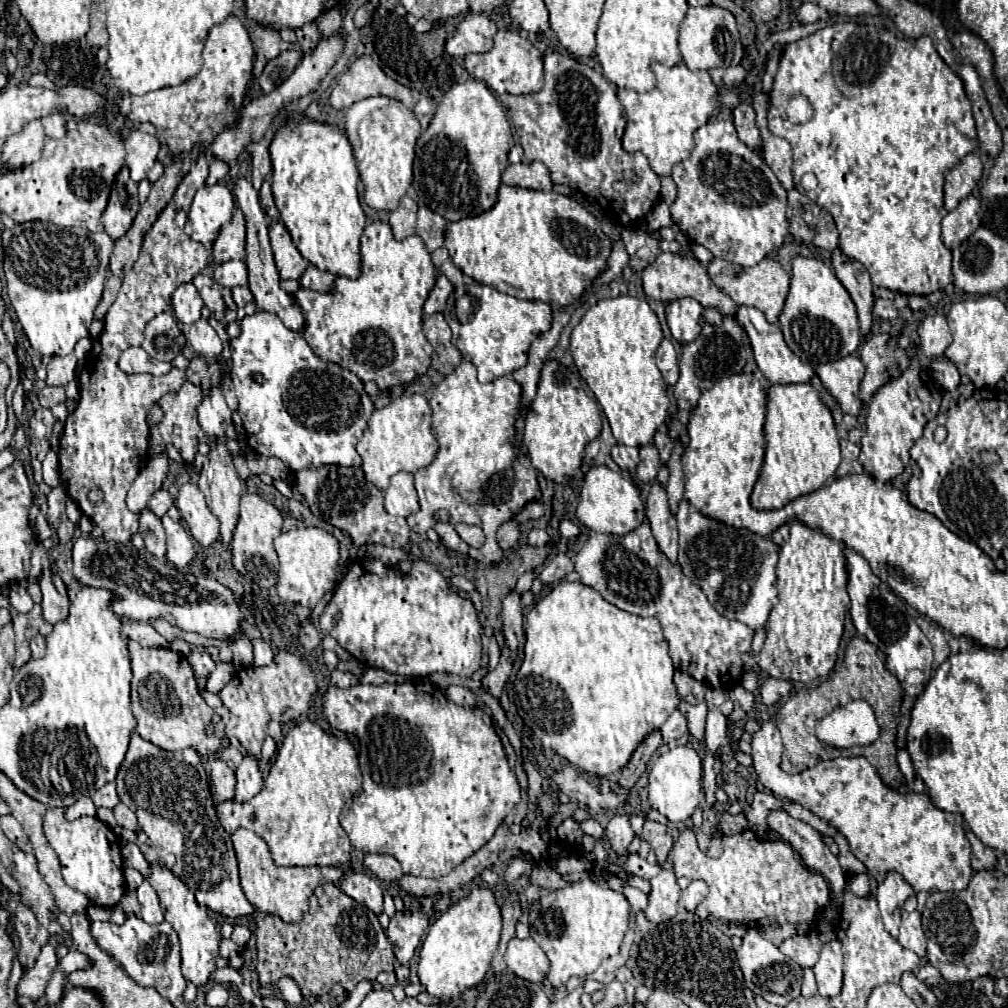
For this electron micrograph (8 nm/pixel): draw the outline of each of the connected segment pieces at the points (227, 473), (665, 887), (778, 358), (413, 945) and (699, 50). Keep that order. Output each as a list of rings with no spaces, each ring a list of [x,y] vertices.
[[[215,437],[213,439],[213,447],[209,451],[208,460],[199,473],[199,489],[205,495],[209,509],[221,521],[221,537],[219,539],[223,543],[229,543],[231,535],[233,535],[233,529],[235,529],[235,523],[237,523],[237,517],[239,517],[239,499],[241,499],[241,493],[247,491],[247,487],[239,479],[239,475],[233,467],[233,457],[229,455],[229,451],[225,447],[225,437]]]
[[[663,869],[657,877],[649,879],[649,905],[643,911],[651,923],[663,923],[677,915],[677,901],[679,901],[679,885],[673,869]]]
[[[741,305],[737,307],[737,319],[749,337],[757,367],[761,369],[765,379],[769,379],[771,383],[807,383],[815,375],[813,369],[809,365],[803,365],[801,359],[787,347],[787,343],[783,341],[781,329],[775,323],[769,323],[759,309]]]
[[[397,911],[387,927],[387,939],[393,945],[393,953],[401,965],[407,965],[421,943],[425,929],[429,927],[429,917],[419,911]]]
[[[715,5],[687,9],[687,15],[679,29],[679,43],[681,43],[683,61],[691,71],[729,67],[737,41],[739,41],[739,31],[737,31],[737,23],[731,11],[723,7],[715,7]]]

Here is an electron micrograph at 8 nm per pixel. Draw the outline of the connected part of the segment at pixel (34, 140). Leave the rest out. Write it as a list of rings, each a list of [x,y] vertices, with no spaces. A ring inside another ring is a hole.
[[[35,119],[35,121],[27,123],[23,127],[23,131],[19,131],[19,133],[11,135],[11,139],[7,139],[1,159],[5,163],[9,163],[11,167],[23,167],[23,165],[39,159],[39,155],[43,151],[43,143],[45,143],[43,125],[39,119]]]

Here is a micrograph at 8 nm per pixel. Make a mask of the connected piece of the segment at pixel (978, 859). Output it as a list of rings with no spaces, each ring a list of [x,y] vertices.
[[[965,829],[965,837],[969,839],[971,843],[971,867],[975,871],[981,871],[981,869],[991,869],[997,865],[997,859],[995,859],[995,851],[991,847],[985,847],[969,829]]]

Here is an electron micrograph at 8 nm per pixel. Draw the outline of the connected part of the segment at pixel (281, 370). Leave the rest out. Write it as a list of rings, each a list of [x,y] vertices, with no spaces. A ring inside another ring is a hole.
[[[265,311],[243,317],[241,335],[231,341],[231,359],[231,379],[239,403],[237,411],[247,431],[247,445],[255,453],[281,459],[291,473],[323,465],[361,465],[355,443],[365,431],[367,419],[373,413],[373,403],[357,375],[335,363],[319,359],[297,331],[287,329],[275,313]],[[253,373],[261,373],[267,381],[263,385],[257,385],[251,379]]]

